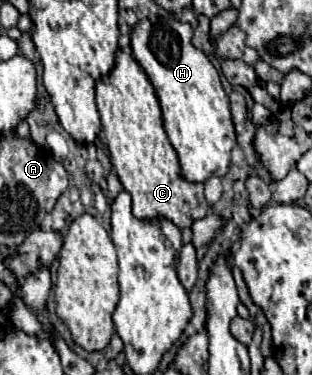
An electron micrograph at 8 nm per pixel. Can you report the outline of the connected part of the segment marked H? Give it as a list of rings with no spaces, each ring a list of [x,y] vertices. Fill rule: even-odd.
[[[168,17],[166,21],[156,21],[156,23],[152,23],[150,19],[144,19],[134,27],[130,43],[132,43],[134,59],[142,65],[142,69],[146,71],[146,75],[150,77],[156,89],[156,95],[162,105],[164,127],[172,147],[178,153],[180,167],[186,181],[206,183],[210,177],[224,177],[230,167],[230,151],[236,145],[236,133],[232,125],[228,97],[220,83],[220,75],[210,63],[210,59],[204,55],[204,51],[192,45],[192,27],[188,23],[178,23],[174,17]]]

